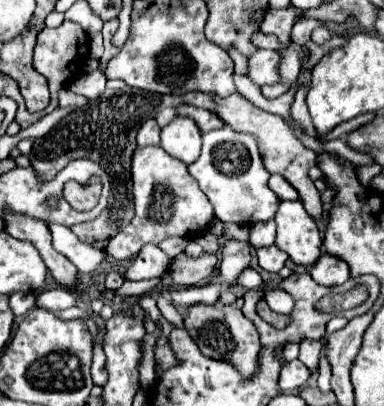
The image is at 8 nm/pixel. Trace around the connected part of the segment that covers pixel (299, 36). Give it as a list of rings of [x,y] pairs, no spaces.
[[[304,19],[304,21],[296,23],[294,29],[292,29],[292,41],[298,43],[298,45],[304,45],[306,41],[310,41],[310,33],[312,33],[312,29],[318,27],[318,25],[324,25],[324,23],[316,21],[316,19]]]

